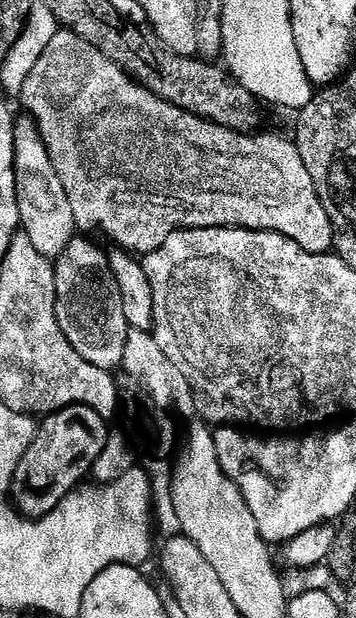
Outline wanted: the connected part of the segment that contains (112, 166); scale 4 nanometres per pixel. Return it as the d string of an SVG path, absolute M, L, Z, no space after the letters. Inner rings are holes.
M57 29L57 34L52 39L47 39L44 50L37 57L37 64L30 72L29 78L22 88L19 101L24 102L27 117L31 118L40 129L42 140L50 152L50 160L62 176L62 184L66 188L66 196L74 208L76 225L81 231L88 230L92 222L121 251L135 251L135 246L140 252L157 250L176 230L205 230L211 226L226 226L242 230L267 230L270 234L280 234L292 242L298 243L301 248L311 254L326 254L333 249L334 235L332 233L332 221L322 204L322 200L316 191L314 180L310 172L306 172L306 164L302 164L302 156L298 152L295 141L279 138L276 134L264 134L265 132L253 132L239 134L225 126L219 126L213 122L207 122L192 114L188 110L178 108L166 100L162 100L157 94L151 94L145 86L140 85L136 79L114 60L110 60L94 44L90 44L84 38L79 38L72 30Z

